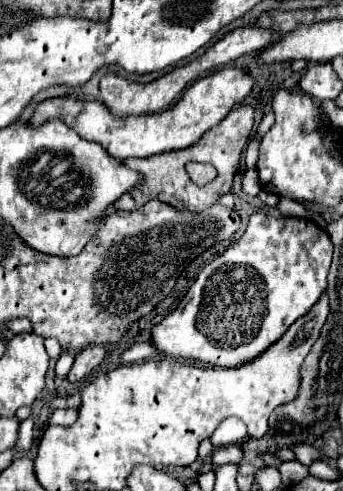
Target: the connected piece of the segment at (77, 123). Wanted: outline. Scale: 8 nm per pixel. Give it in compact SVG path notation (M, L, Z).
M225 68L217 74L211 74L191 84L185 96L177 104L161 112L147 114L147 116L115 116L101 100L85 102L73 96L55 98L55 100L45 100L39 104L39 108L31 116L31 124L43 124L45 120L61 118L61 120L67 120L67 124L81 138L101 144L111 156L119 160L149 158L155 154L173 152L173 150L195 144L207 130L217 126L233 110L235 104L241 104L245 96L255 88L255 84L257 84L255 78L247 70Z

